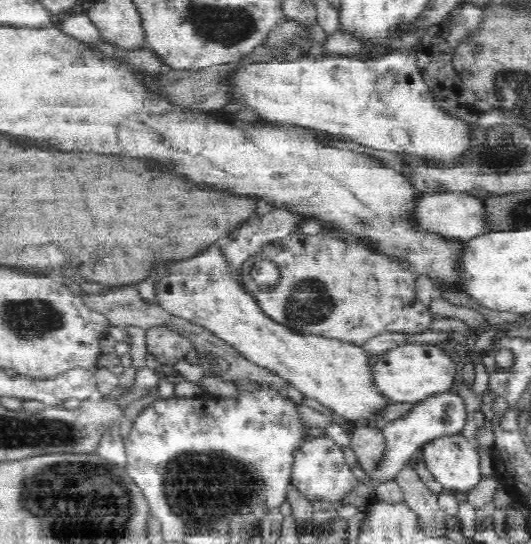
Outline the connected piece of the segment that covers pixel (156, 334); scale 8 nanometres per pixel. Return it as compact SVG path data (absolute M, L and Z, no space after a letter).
M165 326L146 329L147 350L151 365L182 362L193 351L192 341Z

